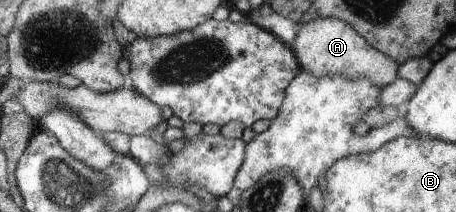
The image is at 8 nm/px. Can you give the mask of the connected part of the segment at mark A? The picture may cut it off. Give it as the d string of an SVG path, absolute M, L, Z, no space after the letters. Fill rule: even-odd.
M318 16L316 19L304 22L292 43L292 50L299 59L300 67L315 76L328 74L342 74L349 78L368 76L383 89L399 78L399 63L372 47L368 40L352 27L352 24L340 18Z

